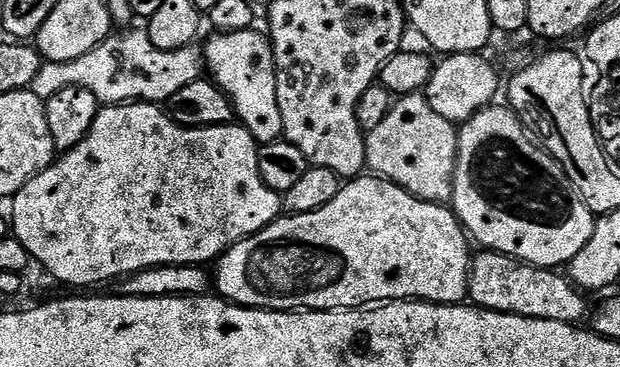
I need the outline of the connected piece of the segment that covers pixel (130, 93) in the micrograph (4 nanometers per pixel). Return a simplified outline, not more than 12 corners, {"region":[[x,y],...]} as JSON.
{"region":[[147,31],[109,35],[41,63],[30,91],[90,90],[104,106],[163,105],[201,79],[199,47],[158,50]]}

